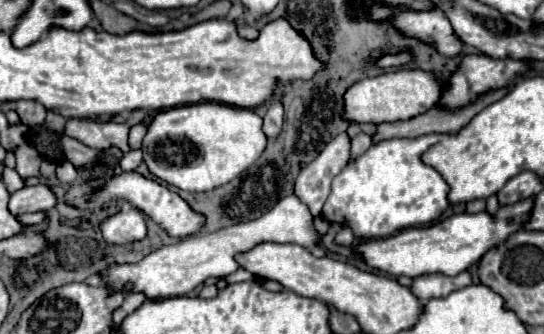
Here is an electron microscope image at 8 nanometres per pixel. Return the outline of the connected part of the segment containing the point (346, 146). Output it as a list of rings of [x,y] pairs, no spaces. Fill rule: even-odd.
[[[348,132],[338,134],[322,154],[310,166],[302,168],[302,174],[296,178],[296,196],[310,208],[310,214],[316,218],[322,212],[322,206],[330,194],[332,178],[350,162],[350,138]]]

